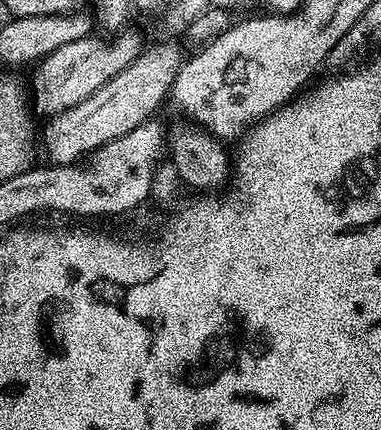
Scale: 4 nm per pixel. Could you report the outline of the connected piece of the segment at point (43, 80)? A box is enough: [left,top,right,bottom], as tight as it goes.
[31,28,145,118]

